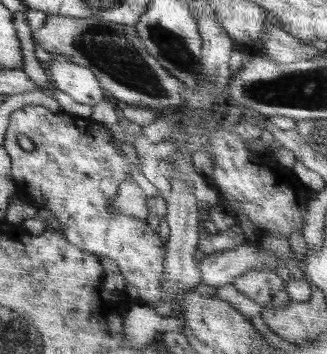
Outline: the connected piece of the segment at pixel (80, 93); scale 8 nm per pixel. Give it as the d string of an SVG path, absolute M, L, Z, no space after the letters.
M50 54L50 62L52 65L46 66L50 82L76 103L93 108L107 97L97 76L89 68L74 64L63 54Z

